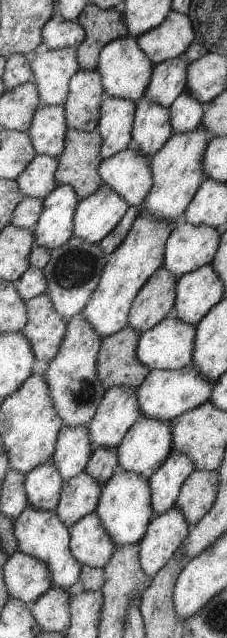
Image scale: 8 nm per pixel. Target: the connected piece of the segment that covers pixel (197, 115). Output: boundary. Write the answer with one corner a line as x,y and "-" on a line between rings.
187,90
173,103
170,111
174,133
195,131
204,121
203,105

